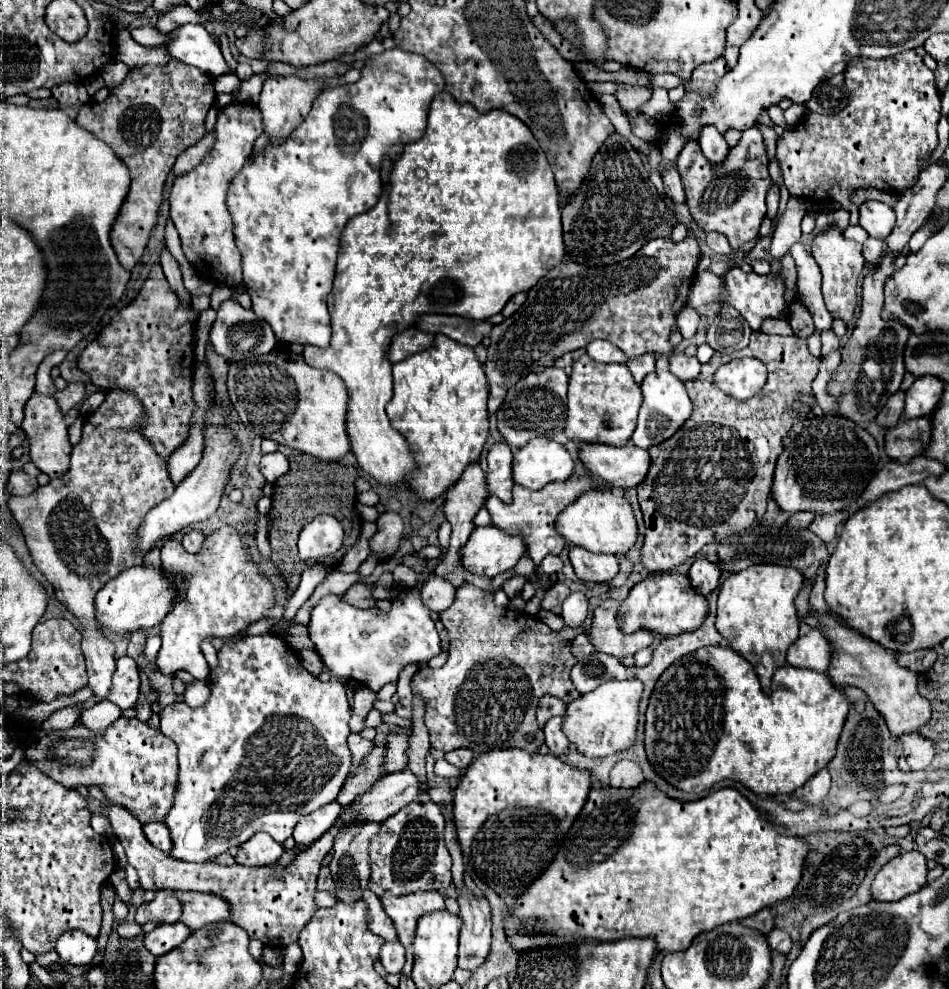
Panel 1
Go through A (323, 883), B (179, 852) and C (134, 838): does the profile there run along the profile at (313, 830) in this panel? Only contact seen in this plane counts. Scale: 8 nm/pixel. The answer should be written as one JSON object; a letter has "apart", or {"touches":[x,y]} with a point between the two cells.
{"A":"apart","B":{"touches":[309,813]},"C":{"touches":[325,833]}}

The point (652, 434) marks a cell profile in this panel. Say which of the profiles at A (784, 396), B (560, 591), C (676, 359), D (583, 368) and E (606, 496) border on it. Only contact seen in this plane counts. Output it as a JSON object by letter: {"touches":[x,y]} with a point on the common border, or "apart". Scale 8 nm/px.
{"A":{"touches":[683,423]},"B":"apart","C":{"touches":[676,376]},"D":{"touches":[637,413]},"E":"apart"}

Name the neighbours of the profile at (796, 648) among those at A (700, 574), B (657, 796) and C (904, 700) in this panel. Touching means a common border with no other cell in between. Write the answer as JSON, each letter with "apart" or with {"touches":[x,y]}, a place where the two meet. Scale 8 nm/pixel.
{"A":"apart","B":"apart","C":{"touches":[831,648]}}

